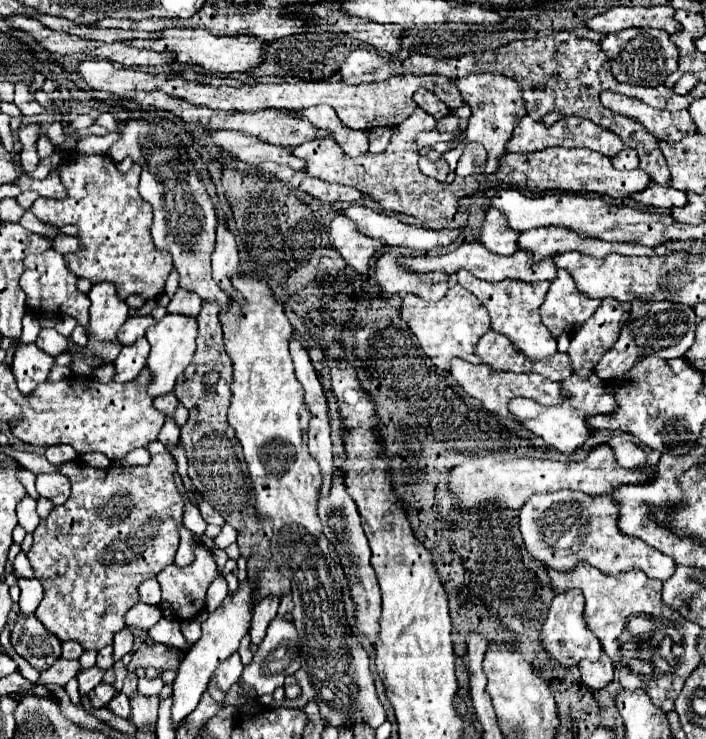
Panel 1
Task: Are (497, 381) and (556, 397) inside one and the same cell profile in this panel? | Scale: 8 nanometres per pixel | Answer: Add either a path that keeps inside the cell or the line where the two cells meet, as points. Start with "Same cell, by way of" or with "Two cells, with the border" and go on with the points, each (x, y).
Same cell, by way of (543, 399)

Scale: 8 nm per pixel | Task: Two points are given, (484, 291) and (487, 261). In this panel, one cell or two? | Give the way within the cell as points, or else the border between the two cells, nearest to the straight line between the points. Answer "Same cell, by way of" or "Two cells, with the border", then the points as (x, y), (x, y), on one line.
Two cells, with the border (456, 273), (461, 269), (469, 270), (476, 278), (488, 282), (512, 279), (521, 280), (523, 283), (537, 284), (544, 280), (551, 281)

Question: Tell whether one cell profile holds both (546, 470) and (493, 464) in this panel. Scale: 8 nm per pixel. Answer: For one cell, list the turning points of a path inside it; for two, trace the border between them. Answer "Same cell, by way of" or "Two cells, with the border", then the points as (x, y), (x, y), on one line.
Same cell, by way of (520, 475)

